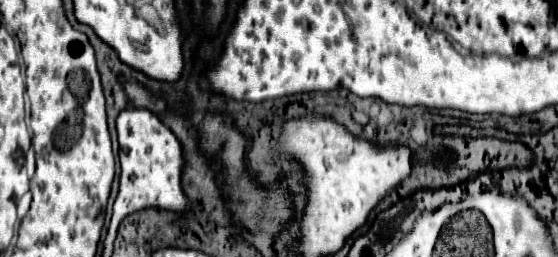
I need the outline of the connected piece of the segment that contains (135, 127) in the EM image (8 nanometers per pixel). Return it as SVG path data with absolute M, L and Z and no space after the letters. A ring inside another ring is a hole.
M126 108L116 118L120 142L120 188L114 200L112 220L108 230L118 230L120 220L132 212L156 206L166 210L188 210L188 200L180 188L182 148L176 136L146 108Z

